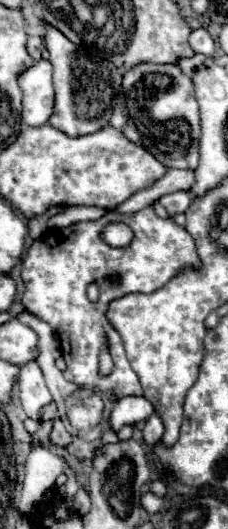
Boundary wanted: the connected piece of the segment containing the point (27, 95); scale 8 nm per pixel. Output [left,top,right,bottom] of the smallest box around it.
[18,59,54,127]

